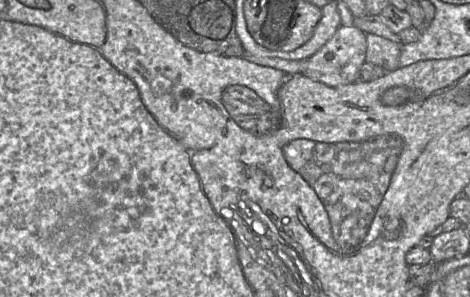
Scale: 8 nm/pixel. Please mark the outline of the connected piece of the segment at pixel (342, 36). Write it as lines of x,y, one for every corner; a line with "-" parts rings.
340,25
333,36
311,57
305,61
303,75
330,87
355,82
356,75
366,56
366,34
355,27

